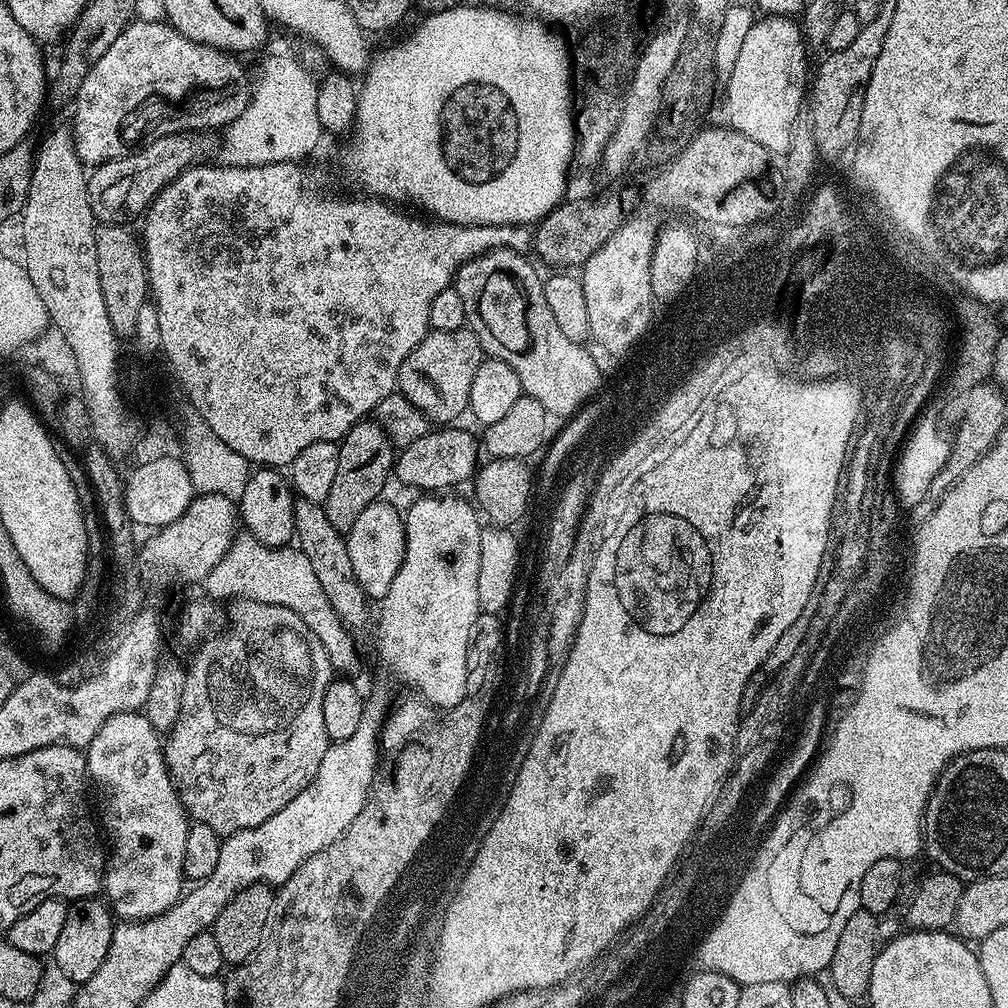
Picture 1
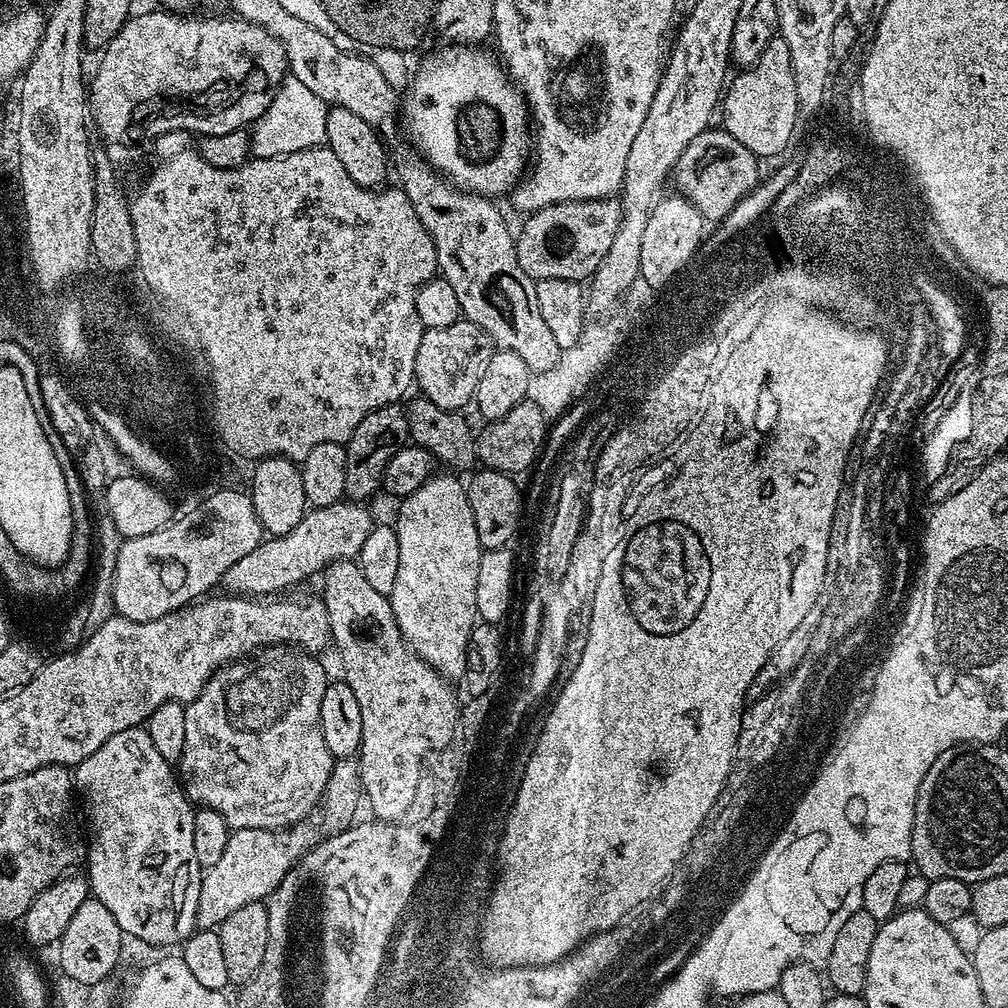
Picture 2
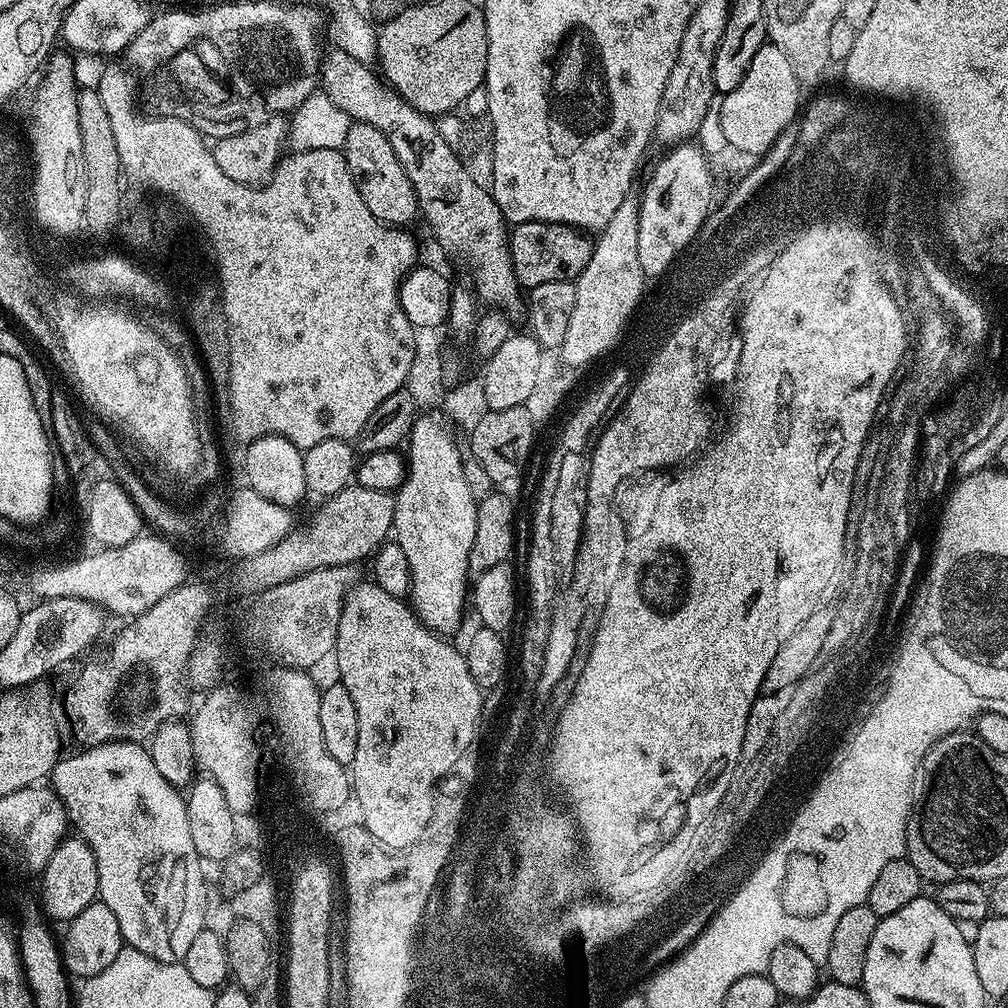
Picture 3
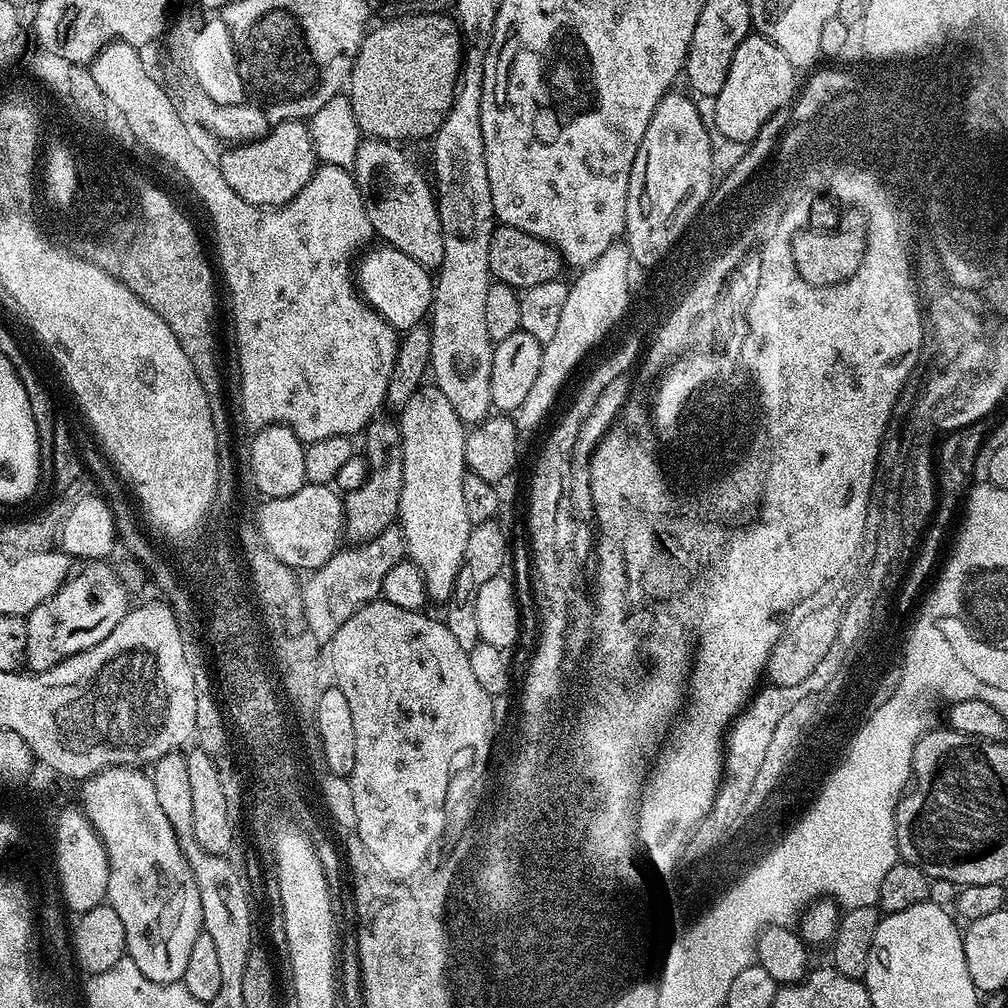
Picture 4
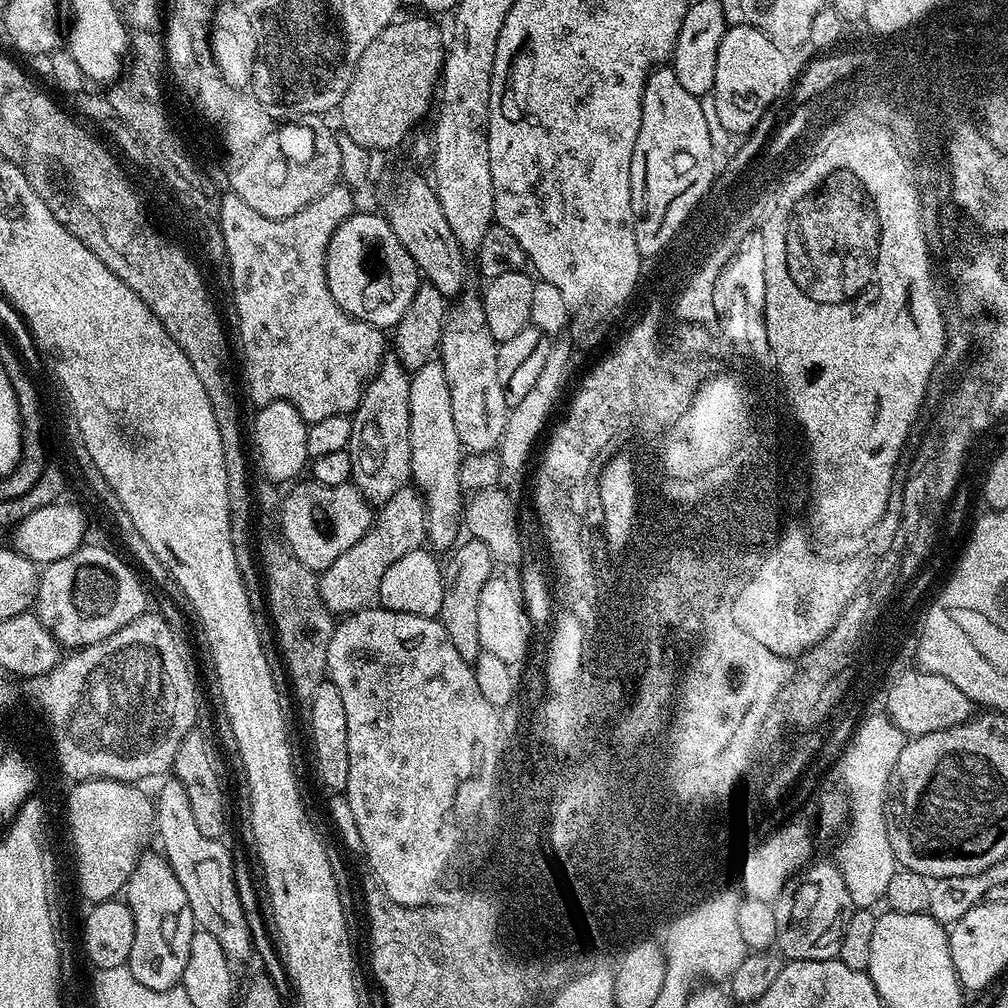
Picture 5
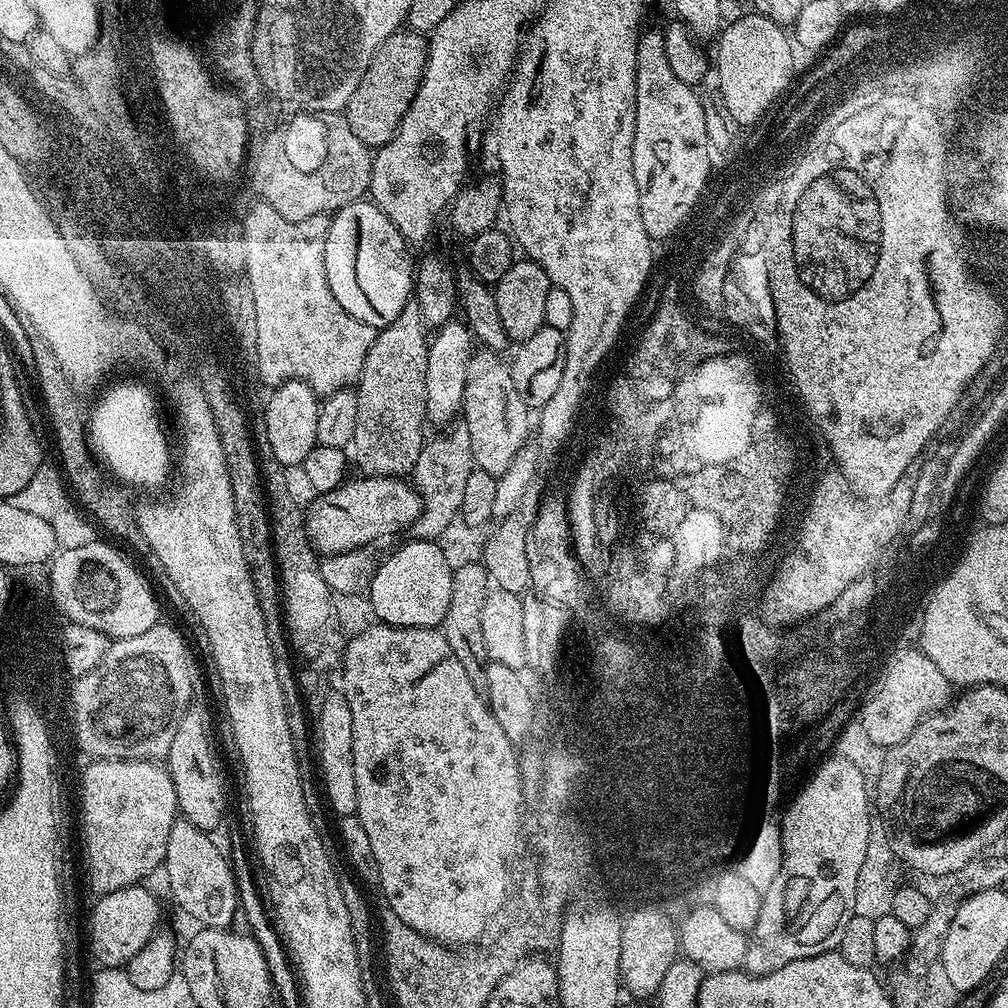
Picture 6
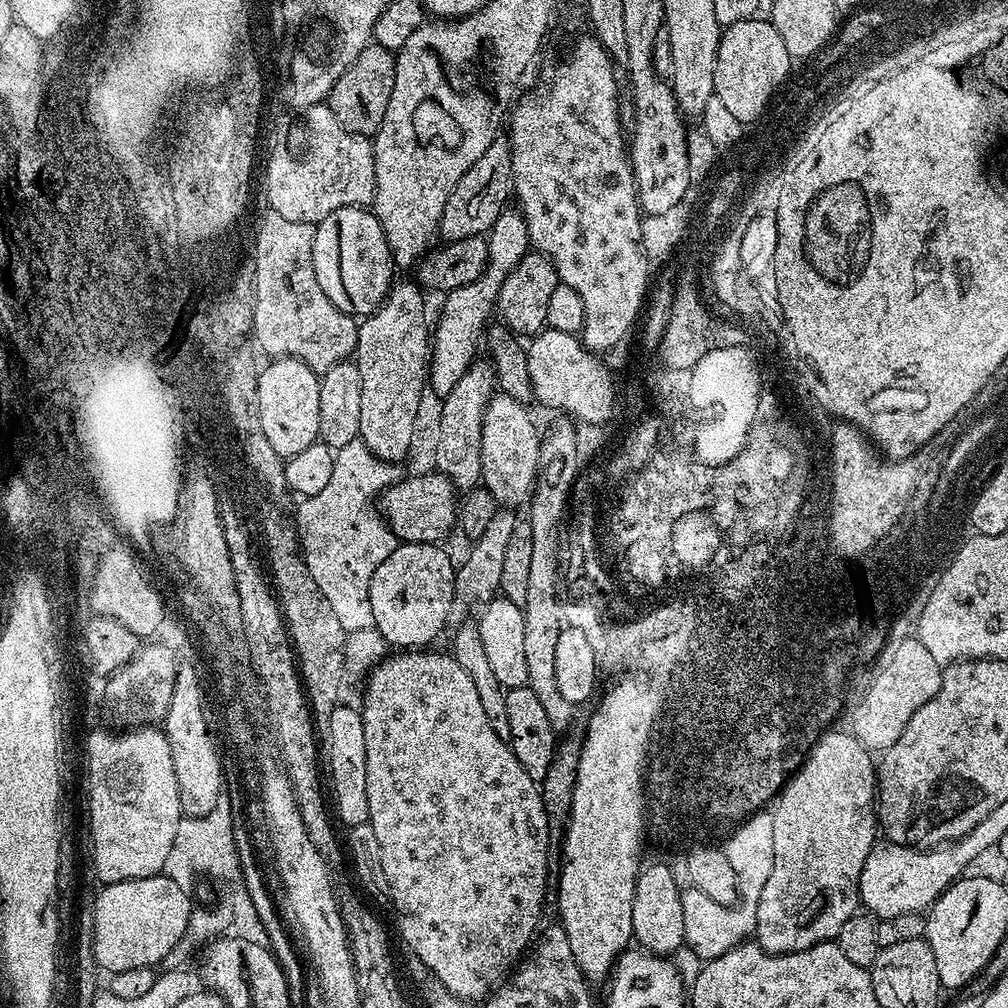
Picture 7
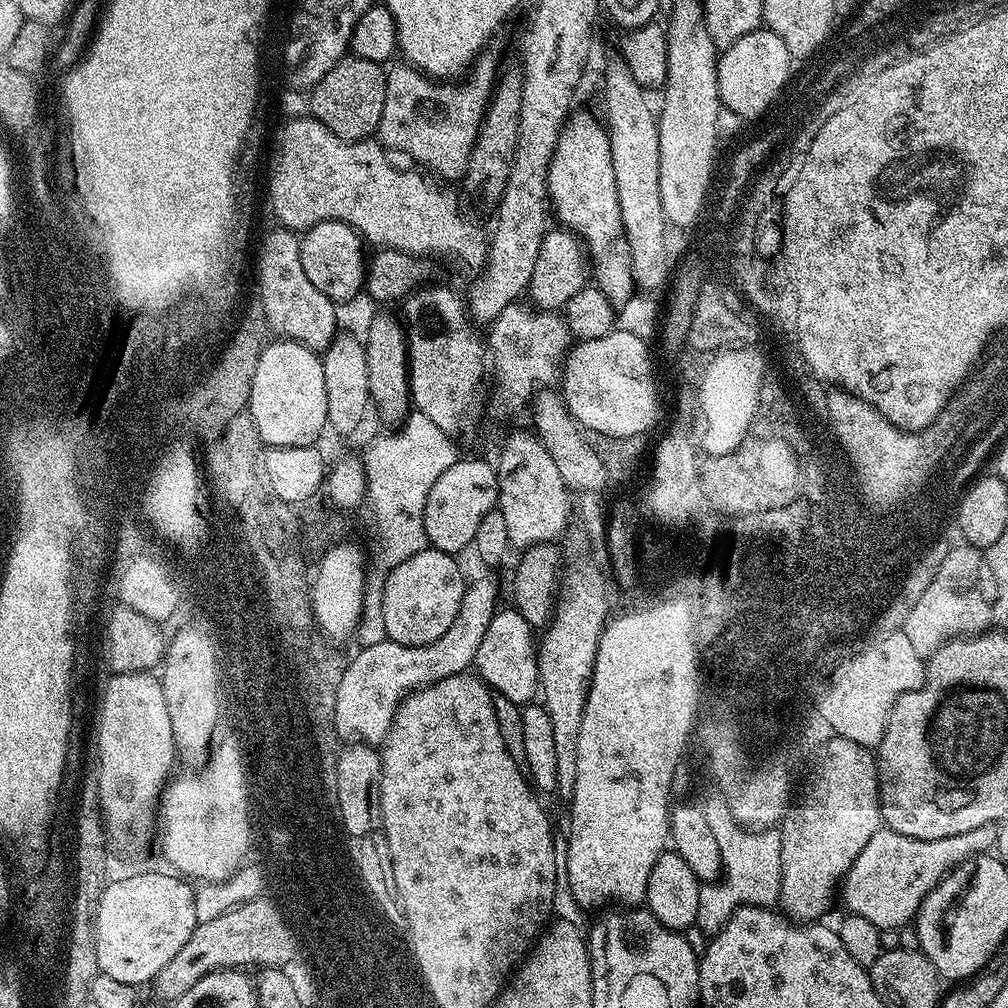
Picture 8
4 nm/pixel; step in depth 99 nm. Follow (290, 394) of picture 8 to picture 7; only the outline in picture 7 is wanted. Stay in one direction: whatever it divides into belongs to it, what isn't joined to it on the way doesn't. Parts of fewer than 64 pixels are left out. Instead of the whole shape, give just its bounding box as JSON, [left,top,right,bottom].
[254,360,320,458]

